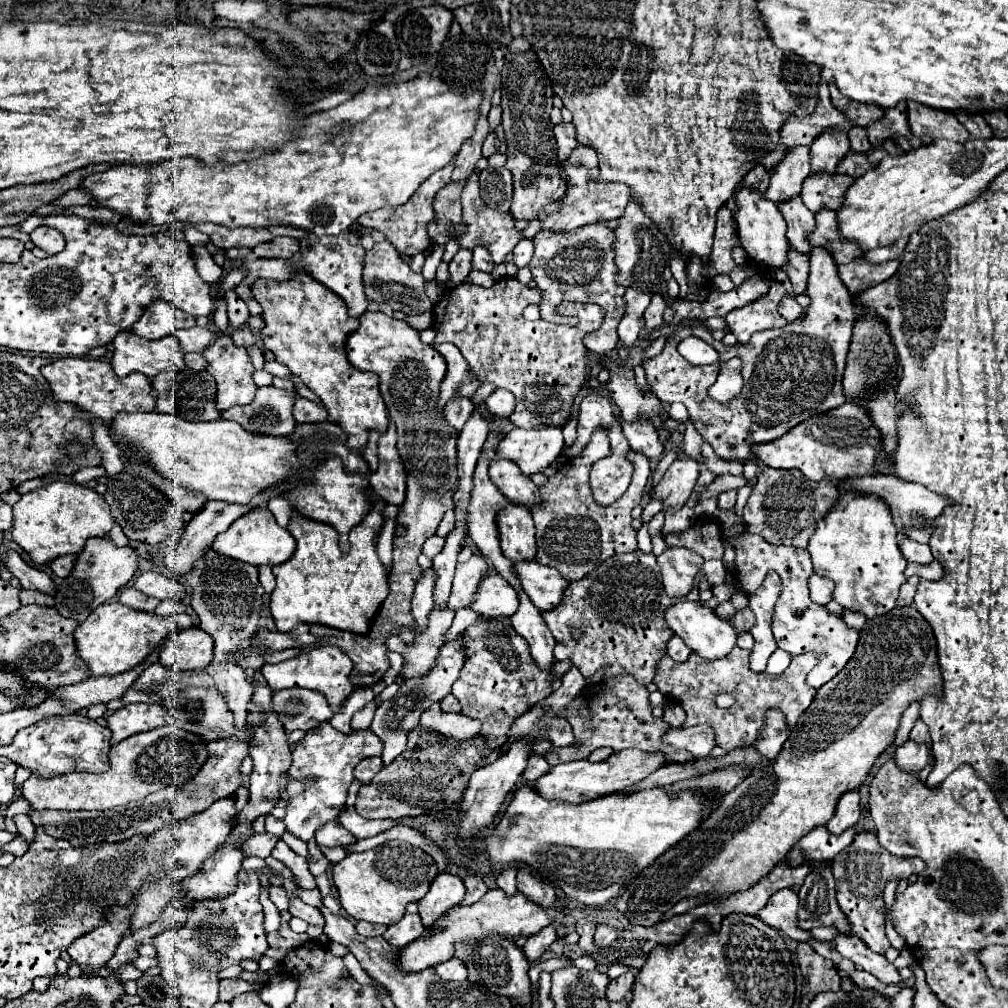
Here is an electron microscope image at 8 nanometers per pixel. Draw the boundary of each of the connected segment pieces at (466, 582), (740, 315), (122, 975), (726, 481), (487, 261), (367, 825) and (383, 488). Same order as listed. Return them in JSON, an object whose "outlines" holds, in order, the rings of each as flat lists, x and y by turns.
{"outlines":[[[475,554,465,564,457,564,455,578,453,578,453,590,447,602,447,606,453,612,459,608,469,608,475,602,475,594,485,572,487,572,487,560,479,554]],[[767,278,767,284,769,292,763,294,763,298,757,298,755,302,749,302,747,306,731,310,731,314,727,314,727,328,737,336,737,342,741,344,749,342,753,332,783,328,787,324,787,320,777,312,777,304,785,296,785,288,773,278]],[[121,964,121,966,115,970,115,974,117,974,119,980,137,980,137,978,143,976,143,972,137,970,133,964]],[[723,474,723,476,717,476,705,490,703,494,699,496,699,500,705,500,707,496,717,496,725,490,735,490,735,488,741,488,745,486,747,480,743,476,733,476,733,474]],[[475,246,473,248,473,268,475,270,483,270,483,272,491,272,495,266,495,262,491,260,491,254,487,252,487,246]],[[353,806,343,808,343,814,339,814,339,822,351,834,355,834,355,838,369,838,369,836,375,836,377,832,383,832,383,830,399,824,399,820,365,820,363,816,359,816,355,812]],[[389,418,389,428,379,438,379,468,371,474,369,484,379,498,389,504,403,504,407,490,407,472,403,460,395,448,397,432,395,424]]]}

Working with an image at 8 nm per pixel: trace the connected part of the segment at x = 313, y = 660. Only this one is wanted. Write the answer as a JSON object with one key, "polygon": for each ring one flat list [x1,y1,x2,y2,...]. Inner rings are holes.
{"polygon":[[321,646,321,648,315,648,315,650,303,652,295,658,291,658,291,660,283,660,279,664,265,664,261,668,261,674,265,676,267,684,273,690,299,686,299,688,313,688,317,692,323,692,331,710,337,712,341,702,353,692,353,686,351,686,351,680,349,680,351,668,353,668,353,662,341,650,337,650,335,646]]}

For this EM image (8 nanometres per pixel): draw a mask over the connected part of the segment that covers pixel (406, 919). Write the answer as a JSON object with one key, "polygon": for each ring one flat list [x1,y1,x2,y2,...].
{"polygon":[[411,902,407,906,405,916,397,924,391,924,387,928,387,932,383,934,383,938,391,946,403,948,403,946,407,946,407,942,413,942,415,938,419,938,419,934,423,934,423,930,425,930,425,926,421,924,419,910,417,910,417,902]]}

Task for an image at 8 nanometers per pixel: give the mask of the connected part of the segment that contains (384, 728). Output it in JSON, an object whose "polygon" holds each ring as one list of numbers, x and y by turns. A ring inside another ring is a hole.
{"polygon":[[459,634,455,640,451,640,451,642,447,642,443,646,443,654,439,654,439,662,437,662,435,670,431,670,431,674,427,674,423,678,407,678,399,686,399,690,397,690,397,694,393,698,389,698,389,700,379,704,379,708,375,712,375,718,371,722,371,730,379,738,383,738,385,748,383,748,381,758,383,758,385,766,389,762,393,762,393,758,397,758,407,748,407,736,419,724,419,718,421,718,423,710,429,708,433,702,443,700,447,694,451,694,451,686,459,678,459,672,461,672,465,660,467,660,465,646,463,646,465,640,463,638,465,638,465,634]]}

